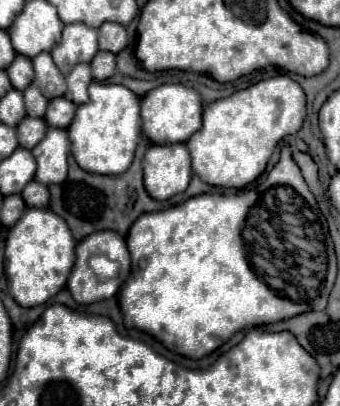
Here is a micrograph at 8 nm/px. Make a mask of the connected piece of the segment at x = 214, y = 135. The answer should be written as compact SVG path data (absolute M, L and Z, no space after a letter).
M288 75L270 77L230 97L216 99L204 109L202 129L186 143L192 155L192 171L208 185L242 189L264 173L274 147L300 129L304 115L304 91Z

